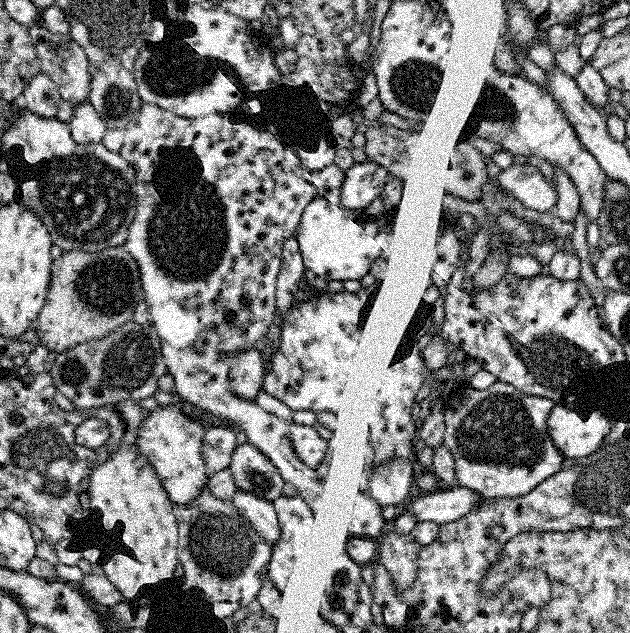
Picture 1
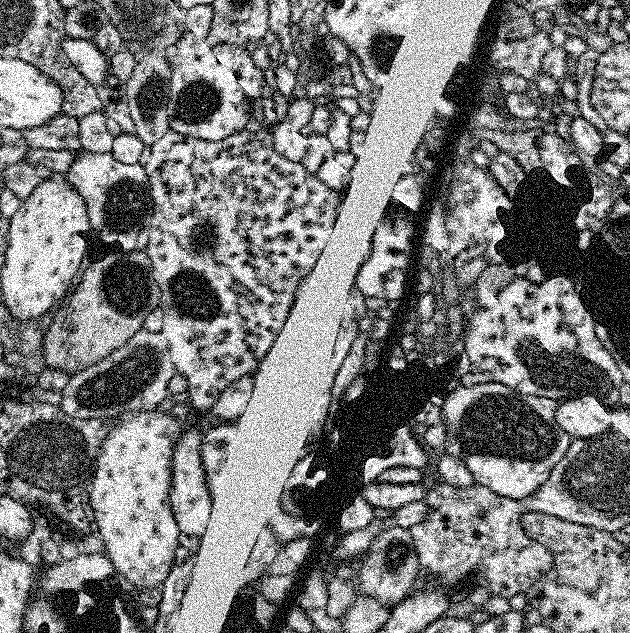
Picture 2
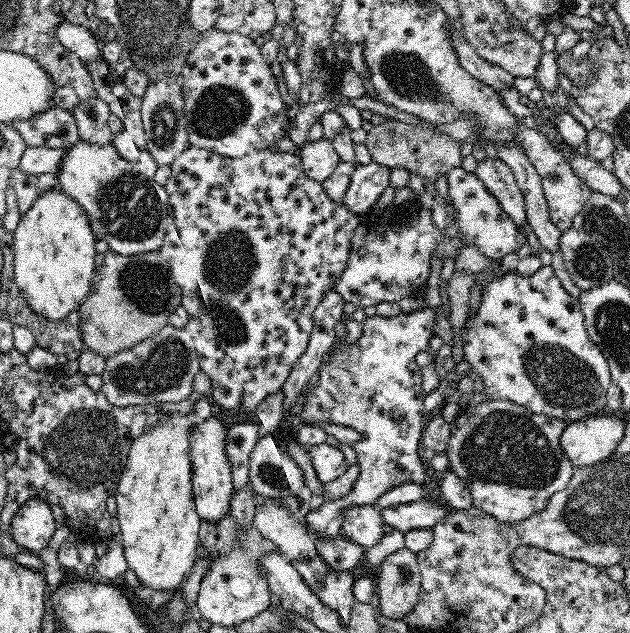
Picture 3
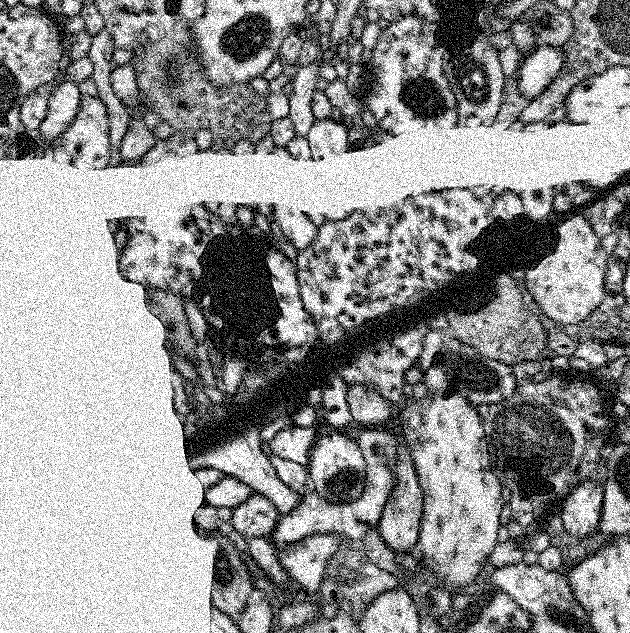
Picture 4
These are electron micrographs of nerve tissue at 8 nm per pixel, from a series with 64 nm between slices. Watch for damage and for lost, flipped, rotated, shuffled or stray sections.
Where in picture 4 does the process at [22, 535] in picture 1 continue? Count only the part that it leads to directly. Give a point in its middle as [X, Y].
[581, 511]

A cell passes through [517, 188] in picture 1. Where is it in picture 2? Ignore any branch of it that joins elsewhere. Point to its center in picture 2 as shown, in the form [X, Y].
[506, 169]

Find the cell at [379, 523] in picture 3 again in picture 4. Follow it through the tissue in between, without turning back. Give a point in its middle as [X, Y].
[256, 517]

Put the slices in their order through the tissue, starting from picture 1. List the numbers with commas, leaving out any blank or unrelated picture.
1, 3, 2, 4

